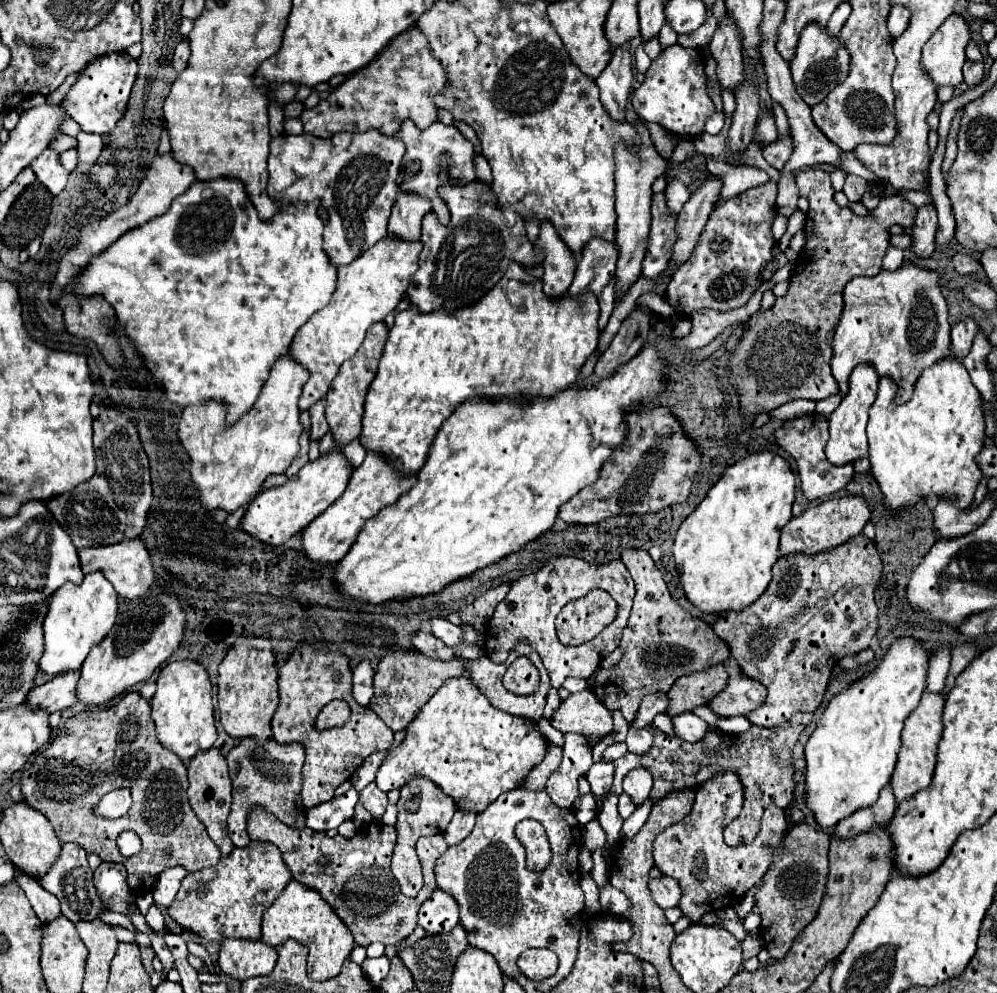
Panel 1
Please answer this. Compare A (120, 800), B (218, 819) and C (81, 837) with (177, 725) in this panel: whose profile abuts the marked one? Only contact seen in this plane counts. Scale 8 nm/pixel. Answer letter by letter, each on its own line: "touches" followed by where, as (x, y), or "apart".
A: apart
B: touches (199, 750)
C: touches (159, 740)

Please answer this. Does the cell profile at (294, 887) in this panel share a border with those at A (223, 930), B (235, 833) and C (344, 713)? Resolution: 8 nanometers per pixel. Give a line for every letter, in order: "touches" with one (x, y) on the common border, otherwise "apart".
A: touches (268, 907)
B: apart
C: apart

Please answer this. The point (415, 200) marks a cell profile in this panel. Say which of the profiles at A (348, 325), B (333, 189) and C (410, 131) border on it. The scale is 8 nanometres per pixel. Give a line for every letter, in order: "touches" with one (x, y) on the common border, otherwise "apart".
A: touches (401, 237)
B: touches (390, 211)
C: touches (419, 194)

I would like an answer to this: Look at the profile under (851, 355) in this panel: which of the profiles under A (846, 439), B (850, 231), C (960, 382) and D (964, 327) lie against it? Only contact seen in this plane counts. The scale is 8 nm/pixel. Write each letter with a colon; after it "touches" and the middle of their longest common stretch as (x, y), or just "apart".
A: touches (857, 366)
B: touches (838, 323)
C: touches (914, 383)
D: touches (950, 340)

